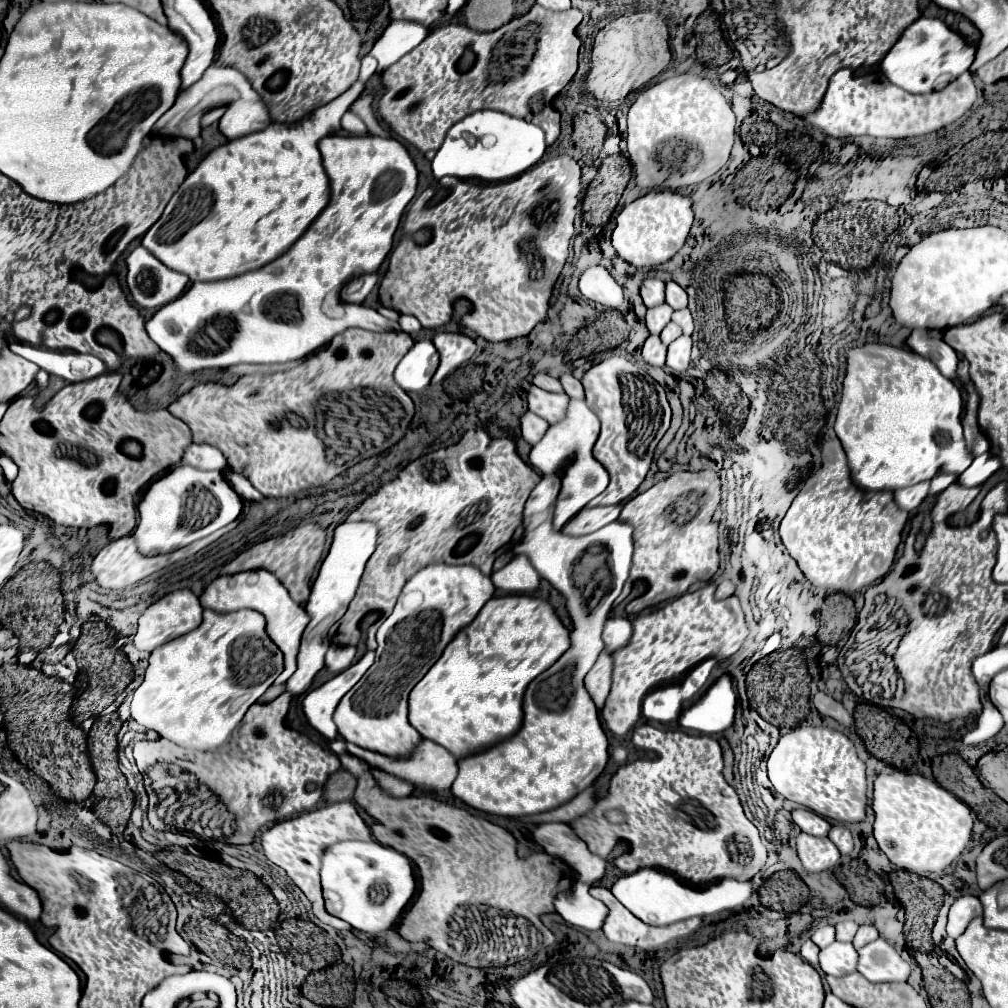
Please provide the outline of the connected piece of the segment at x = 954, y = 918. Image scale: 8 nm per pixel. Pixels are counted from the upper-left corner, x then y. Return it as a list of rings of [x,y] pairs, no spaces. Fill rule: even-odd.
[[[963,895],[955,899],[955,903],[949,909],[949,923],[947,923],[947,933],[957,939],[969,925],[973,917],[983,915],[981,901],[975,895]]]

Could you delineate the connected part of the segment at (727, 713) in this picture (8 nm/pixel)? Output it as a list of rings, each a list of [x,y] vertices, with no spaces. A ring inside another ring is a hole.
[[[723,675],[717,683],[689,709],[681,713],[681,727],[693,729],[705,735],[717,735],[727,731],[735,721],[737,695],[731,685],[731,677]]]

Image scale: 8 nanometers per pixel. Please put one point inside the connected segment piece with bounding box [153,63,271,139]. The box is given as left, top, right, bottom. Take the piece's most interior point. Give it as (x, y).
(245, 113)

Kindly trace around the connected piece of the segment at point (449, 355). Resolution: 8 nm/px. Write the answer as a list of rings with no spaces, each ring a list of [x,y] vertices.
[[[437,333],[433,337],[433,345],[437,347],[437,353],[441,357],[441,363],[431,379],[431,383],[443,381],[447,375],[451,375],[461,363],[471,359],[477,345],[471,337],[463,333]]]

